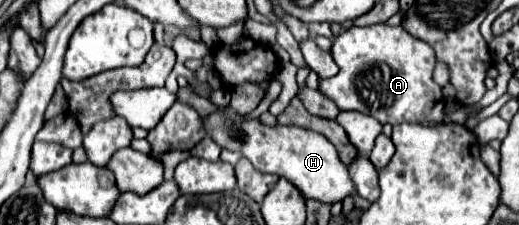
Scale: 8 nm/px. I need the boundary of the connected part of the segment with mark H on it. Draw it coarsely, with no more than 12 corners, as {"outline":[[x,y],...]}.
{"outline":[[231,107],[203,119],[221,149],[285,177],[307,199],[355,193],[337,149],[297,125]]}

